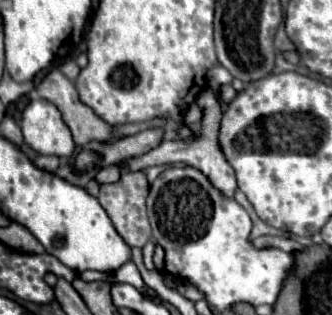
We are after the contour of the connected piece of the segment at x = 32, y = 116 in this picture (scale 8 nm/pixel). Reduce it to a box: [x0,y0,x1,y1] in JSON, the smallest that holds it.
[21,100,75,158]

